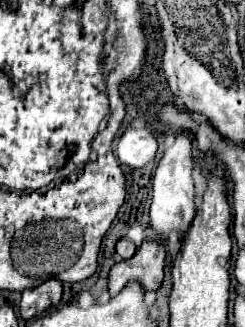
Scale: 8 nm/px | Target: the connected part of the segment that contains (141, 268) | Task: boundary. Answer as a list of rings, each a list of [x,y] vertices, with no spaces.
[[[143,241],[137,253],[113,265],[109,273],[109,295],[117,295],[131,281],[139,281],[145,291],[157,291],[163,279],[165,245],[161,241]]]

